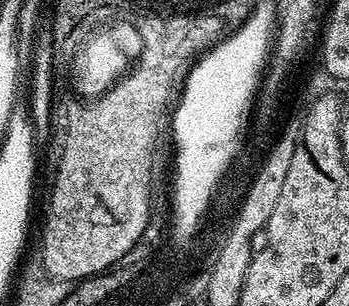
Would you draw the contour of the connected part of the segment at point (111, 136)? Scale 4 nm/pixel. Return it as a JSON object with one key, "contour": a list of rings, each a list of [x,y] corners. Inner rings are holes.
{"contour":[[[154,19],[145,26],[143,35],[147,48],[124,75],[126,83],[115,92],[105,92],[86,102],[72,98],[54,105],[49,144],[55,147],[55,185],[49,188],[49,194],[55,201],[49,204],[52,217],[47,232],[47,264],[57,279],[82,282],[115,268],[152,223],[151,175],[155,172],[155,155],[163,144],[163,135],[166,137],[172,127],[167,109],[182,84],[187,63],[190,59],[198,63],[199,52],[219,35],[219,24],[213,19]]]}

